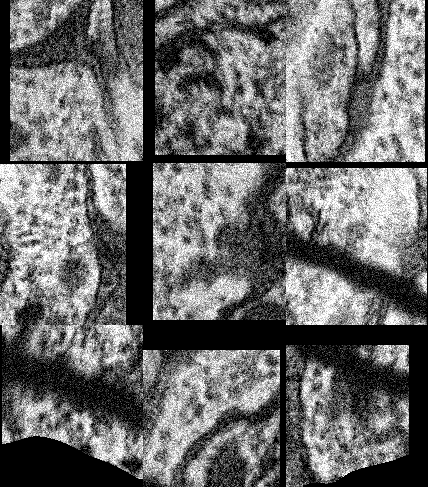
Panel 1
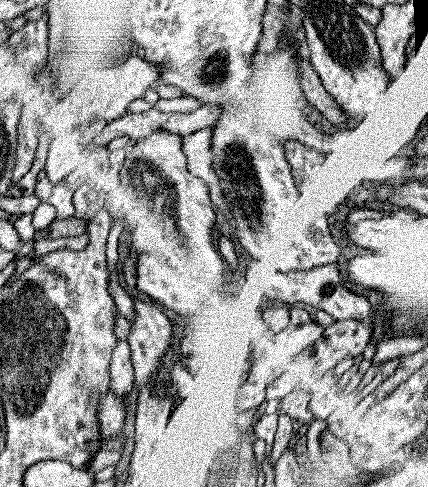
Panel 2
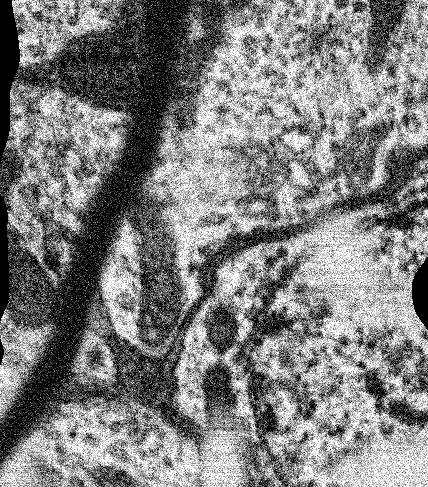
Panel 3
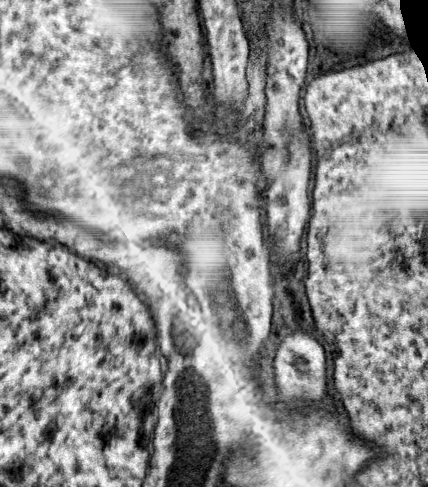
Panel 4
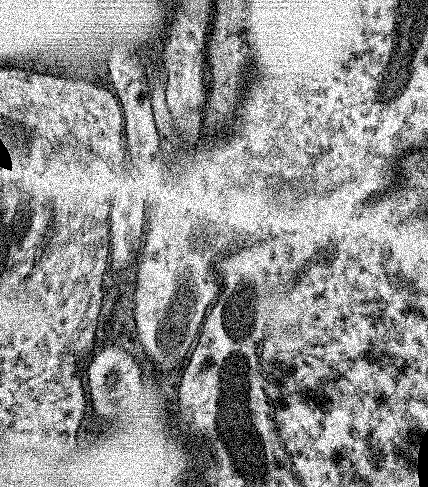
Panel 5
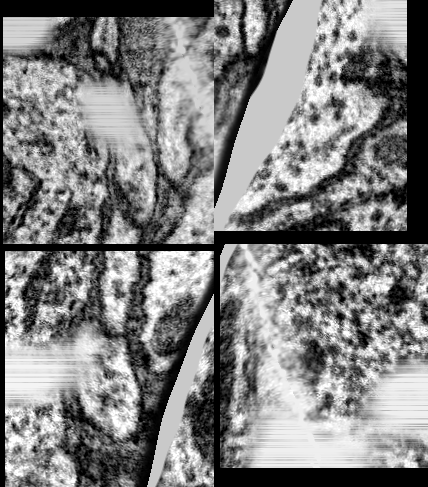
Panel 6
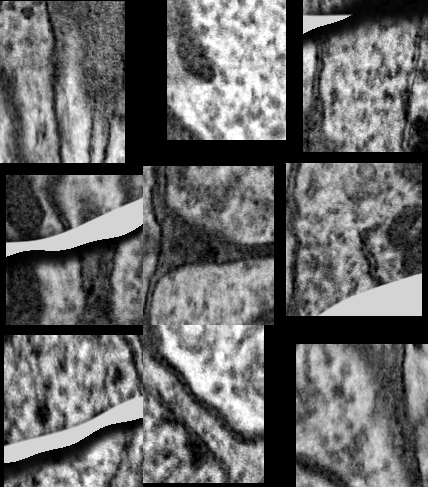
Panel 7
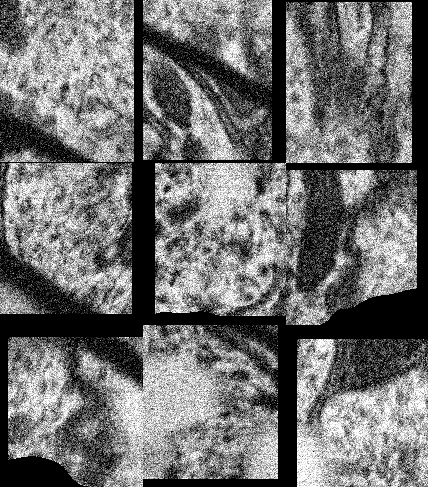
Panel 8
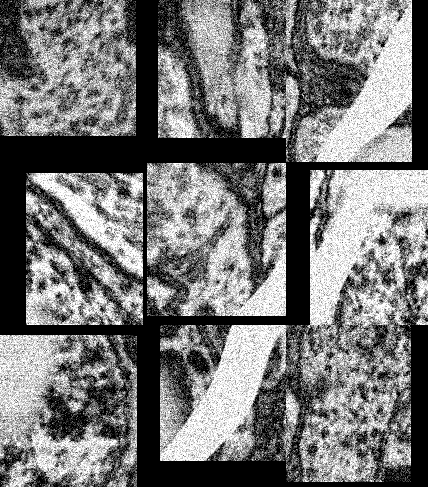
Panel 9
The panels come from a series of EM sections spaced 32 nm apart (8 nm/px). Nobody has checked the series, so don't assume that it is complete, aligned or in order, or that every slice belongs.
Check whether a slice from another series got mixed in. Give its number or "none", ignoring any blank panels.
2

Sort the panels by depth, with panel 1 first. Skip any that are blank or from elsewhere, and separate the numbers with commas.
1, 6, 7, 9, 5, 4, 8, 3

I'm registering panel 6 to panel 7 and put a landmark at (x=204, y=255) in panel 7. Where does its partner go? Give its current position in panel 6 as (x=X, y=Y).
(x=47, y=53)

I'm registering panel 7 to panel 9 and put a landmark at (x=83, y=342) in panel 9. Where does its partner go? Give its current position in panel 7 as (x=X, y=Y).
(x=103, y=357)

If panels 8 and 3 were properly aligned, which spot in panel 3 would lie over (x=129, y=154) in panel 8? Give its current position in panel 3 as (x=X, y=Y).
(x=282, y=173)

